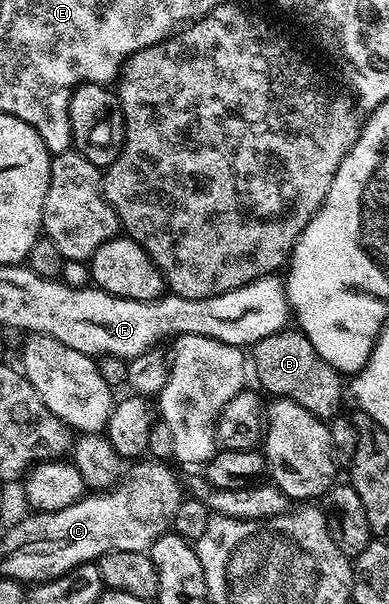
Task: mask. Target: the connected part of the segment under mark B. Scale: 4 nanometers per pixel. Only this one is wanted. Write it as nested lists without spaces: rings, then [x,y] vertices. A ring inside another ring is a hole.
[[[286,327],[275,335],[267,335],[267,339],[256,341],[251,346],[251,369],[257,372],[258,383],[267,392],[273,393],[269,395],[274,398],[285,397],[299,403],[299,407],[322,419],[332,419],[342,412],[342,374],[333,369],[331,363],[327,363],[327,359],[315,351],[311,339],[296,328]]]

